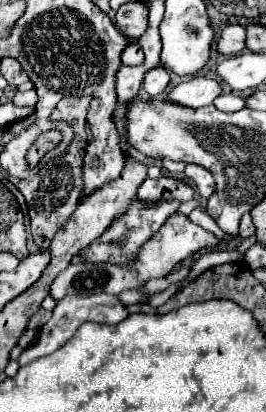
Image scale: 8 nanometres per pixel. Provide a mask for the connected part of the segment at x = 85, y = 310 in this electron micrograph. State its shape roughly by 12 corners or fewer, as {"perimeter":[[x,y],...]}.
{"perimeter":[[112,294],[66,296],[20,354],[20,366],[56,352],[86,320],[118,324]]}

